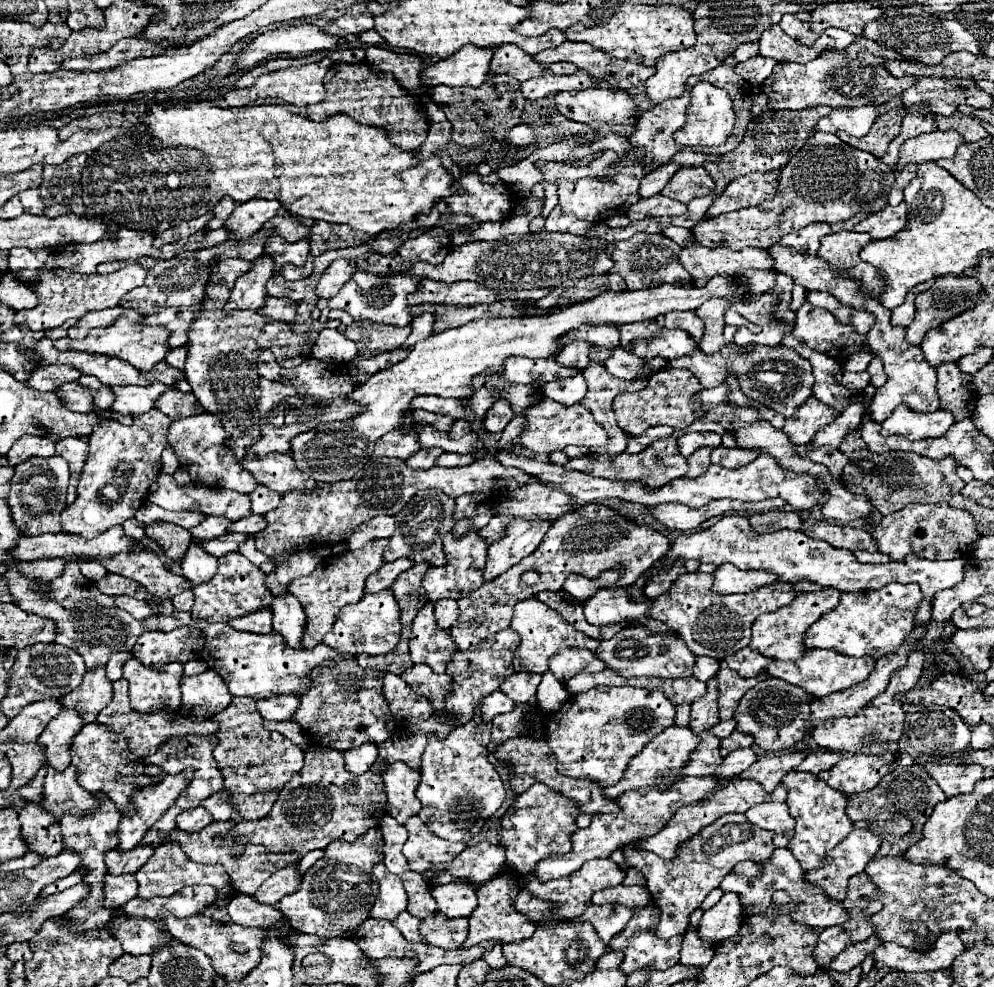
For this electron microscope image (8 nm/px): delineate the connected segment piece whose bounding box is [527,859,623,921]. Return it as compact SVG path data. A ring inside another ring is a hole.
M593 859L593 861L587 861L581 869L577 869L575 873L567 875L567 877L559 877L559 879L551 879L551 881L539 881L533 873L529 875L529 881L527 881L527 889L539 897L539 899L545 899L545 901L551 901L553 903L553 909L549 911L551 915L555 915L557 921L573 921L577 919L579 915L583 915L587 911L587 907L591 905L591 895L597 893L597 891L603 891L607 887L613 887L613 885L619 885L623 881L623 871L617 863L613 863L611 859Z

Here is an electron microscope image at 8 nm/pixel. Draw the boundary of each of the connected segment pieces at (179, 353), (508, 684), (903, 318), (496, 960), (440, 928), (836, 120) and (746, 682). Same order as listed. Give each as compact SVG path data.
M177 347L175 351L171 351L171 353L165 357L165 361L171 363L173 367L183 369L183 365L185 365L185 355L187 355L187 349L185 349L185 347Z
M513 673L511 677L507 677L507 681L503 681L501 691L511 697L515 703L527 703L529 699L535 697L537 685L541 683L539 675L531 675L531 673Z
M909 293L905 297L905 303L899 305L897 309L893 309L891 325L903 325L903 327L907 327L913 321L913 317L915 317L915 303L913 301L915 301L915 293Z
M499 943L493 949L485 949L483 951L483 959L489 963L491 969L499 969L499 967L505 967L507 965L507 961L505 961L505 957L501 953L501 945Z
M433 913L423 919L419 933L425 943L441 949L459 949L467 937L467 917L445 917L443 913Z
M863 105L863 107L849 107L849 109L837 109L831 111L827 117L819 119L817 131L847 131L853 137L863 137L871 129L879 115L879 105Z
M719 669L719 673L715 675L715 679L717 679L717 691L719 691L719 699L717 699L719 719L721 721L731 719L733 711L737 709L739 699L743 697L743 693L747 693L747 689L755 687L759 681L763 681L767 677L769 675L763 673L763 675L753 677L753 679L743 679L733 669Z

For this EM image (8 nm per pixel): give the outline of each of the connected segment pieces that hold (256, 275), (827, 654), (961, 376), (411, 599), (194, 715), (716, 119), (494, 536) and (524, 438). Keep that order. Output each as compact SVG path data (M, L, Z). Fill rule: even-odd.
M267 253L259 255L253 261L251 269L237 277L235 287L231 289L231 297L225 305L225 309L227 311L231 311L231 309L257 311L259 307L263 307L263 303L267 299L265 283L273 275L273 269L275 269L275 259Z
M807 649L803 659L799 661L773 661L767 667L767 673L771 677L783 679L791 685L797 685L805 689L811 697L825 697L837 691L845 691L861 681L865 681L871 673L871 667L875 667L875 659L865 655L865 657L849 657L843 653L837 653L835 649Z
M941 363L937 369L937 393L941 409L953 413L955 421L969 417L975 409L977 389L973 377L963 373L955 363Z
M425 561L415 563L411 569L401 573L397 577L395 585L391 587L397 601L399 601L399 607L401 607L401 621L403 621L401 639L407 639L407 641L411 637L411 621L415 619L417 611L425 603L429 603L427 591L421 587L421 579L425 577L427 569L429 569L429 563L425 563Z
M213 669L181 679L181 711L189 711L191 719L209 719L213 713L223 711L231 699L233 695Z
M703 81L691 89L687 123L673 133L673 139L675 143L685 147L717 147L733 133L733 123L735 123L735 113L733 113L733 103L729 93L725 89L719 89Z
M531 479L527 485L515 489L513 493L509 493L507 497L503 497L499 503L493 505L493 517L489 521L487 527L481 529L483 537L487 537L487 543L493 543L497 541L499 537L503 537L505 533L505 527L507 527L507 521L511 517L525 517L525 519L533 519L533 517L541 517L541 519L549 519L549 521L555 521L557 517L561 517L563 513L569 513L575 509L575 501L571 495L567 495L565 491L561 489L551 489L547 485L543 485L539 479Z
M547 397L525 409L525 425L519 433L519 439L523 447L535 453L551 453L555 449L565 449L567 445L583 445L589 449L601 449L609 445L607 431L593 419L589 409L585 409L581 403L563 405Z

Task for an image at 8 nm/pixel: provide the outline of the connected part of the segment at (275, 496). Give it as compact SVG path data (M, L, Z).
M263 485L259 489L255 489L255 493L251 493L249 497L251 497L253 513L257 513L257 515L265 515L265 513L277 509L281 503L281 495L263 487Z

